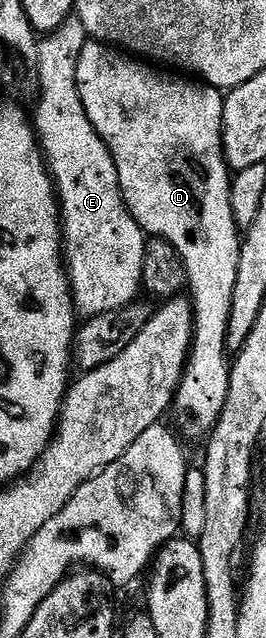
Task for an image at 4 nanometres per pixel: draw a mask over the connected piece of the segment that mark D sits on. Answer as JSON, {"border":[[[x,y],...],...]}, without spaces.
{"border":[[[88,39],[77,63],[77,87],[81,103],[85,103],[85,115],[89,115],[89,123],[93,123],[105,147],[109,147],[113,163],[117,163],[117,179],[121,183],[125,207],[129,207],[133,219],[144,234],[169,242],[185,263],[189,300],[195,311],[195,334],[191,340],[191,354],[187,357],[183,378],[175,393],[174,428],[184,438],[187,436],[191,441],[202,442],[217,427],[221,409],[225,407],[229,395],[232,358],[227,348],[227,332],[233,311],[233,291],[237,287],[237,263],[241,244],[241,230],[235,224],[231,206],[232,174],[223,154],[225,97],[220,90],[209,84],[196,83],[170,72],[158,73],[150,67],[155,68],[134,56],[124,55],[101,41]]]}

